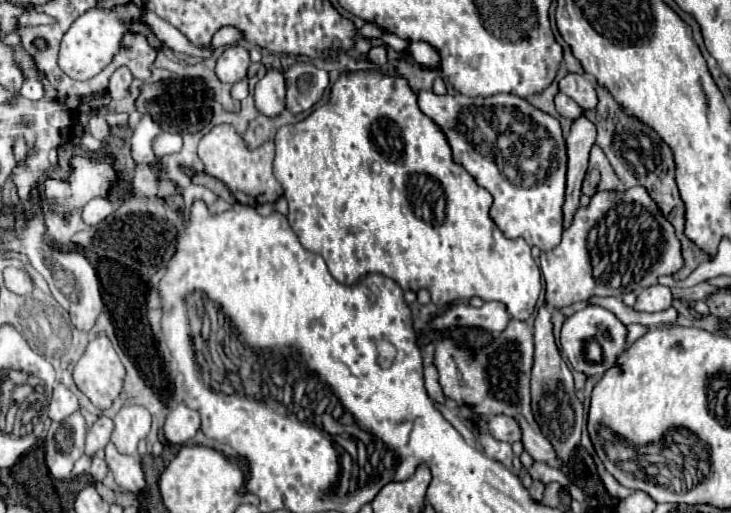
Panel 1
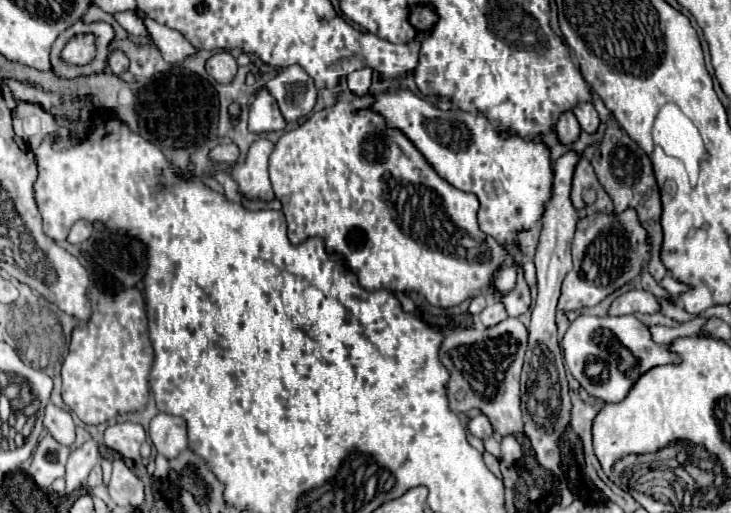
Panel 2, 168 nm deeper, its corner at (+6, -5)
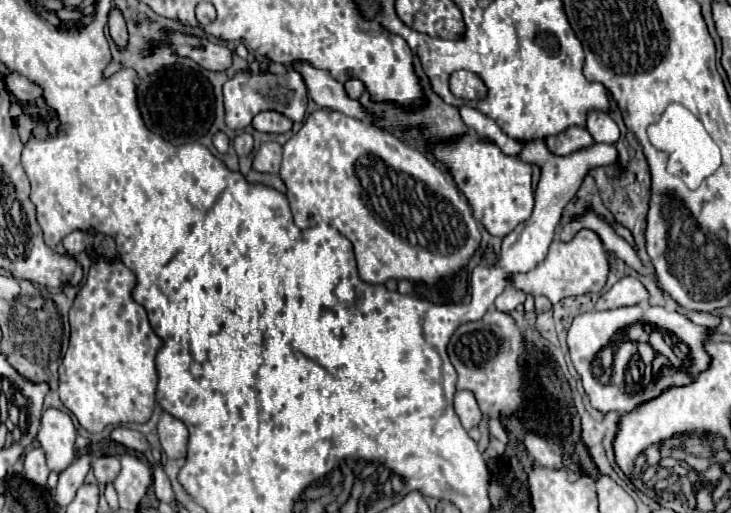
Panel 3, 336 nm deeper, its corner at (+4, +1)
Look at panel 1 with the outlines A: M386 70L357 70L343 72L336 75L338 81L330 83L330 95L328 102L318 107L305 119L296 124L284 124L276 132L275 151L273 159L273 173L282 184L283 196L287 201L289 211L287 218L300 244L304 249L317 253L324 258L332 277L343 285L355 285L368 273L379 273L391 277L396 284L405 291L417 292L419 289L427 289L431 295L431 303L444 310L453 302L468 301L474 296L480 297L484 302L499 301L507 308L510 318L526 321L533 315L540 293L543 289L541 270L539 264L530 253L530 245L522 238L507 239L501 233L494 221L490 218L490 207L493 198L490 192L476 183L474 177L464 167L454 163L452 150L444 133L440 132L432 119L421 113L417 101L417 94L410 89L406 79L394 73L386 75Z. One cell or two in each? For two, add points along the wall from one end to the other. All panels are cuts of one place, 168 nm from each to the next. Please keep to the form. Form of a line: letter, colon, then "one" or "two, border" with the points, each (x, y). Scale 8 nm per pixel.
A: one

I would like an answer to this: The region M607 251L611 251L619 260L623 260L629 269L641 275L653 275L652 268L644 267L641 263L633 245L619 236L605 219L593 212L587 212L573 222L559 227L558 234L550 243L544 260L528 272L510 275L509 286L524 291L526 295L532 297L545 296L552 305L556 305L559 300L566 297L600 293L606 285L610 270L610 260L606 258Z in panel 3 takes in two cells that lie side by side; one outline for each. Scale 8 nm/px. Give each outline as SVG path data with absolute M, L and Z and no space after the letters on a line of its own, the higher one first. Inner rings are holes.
M593 212L584 213L580 218L574 219L558 229L559 239L563 242L572 240L580 230L592 230L600 237L605 251L611 251L619 260L623 260L629 269L643 275L653 275L652 268L644 267L637 256L633 245L619 236L605 219Z
M585 229L580 230L568 242L561 241L556 234L544 260L528 272L510 275L508 282L509 286L524 291L526 295L545 296L552 305L556 305L559 300L566 297L600 293L606 285L609 270L610 260L606 258L606 251L600 237L592 230Z

